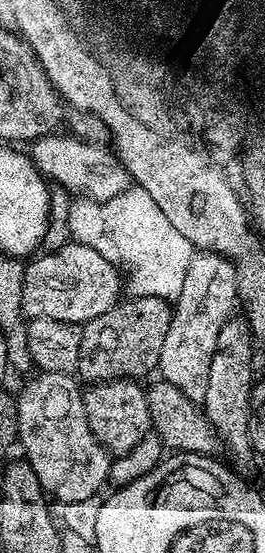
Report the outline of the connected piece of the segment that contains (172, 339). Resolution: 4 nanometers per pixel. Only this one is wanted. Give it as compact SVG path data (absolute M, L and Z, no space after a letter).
M183 297L173 301L173 312L169 323L169 335L165 335L165 347L161 347L161 359L157 366L160 378L173 387L181 387L190 401L202 402L205 383L209 383L209 363L213 363L213 351L217 347L217 335L224 332L231 312L237 303L231 297Z

